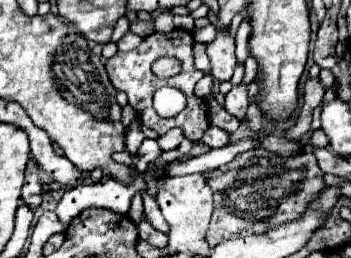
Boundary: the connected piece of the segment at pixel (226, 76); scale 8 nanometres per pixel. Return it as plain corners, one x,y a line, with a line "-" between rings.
217,30
215,40
207,44
207,56
211,60
211,76
215,76
217,80
231,80
233,68
237,64
235,38

